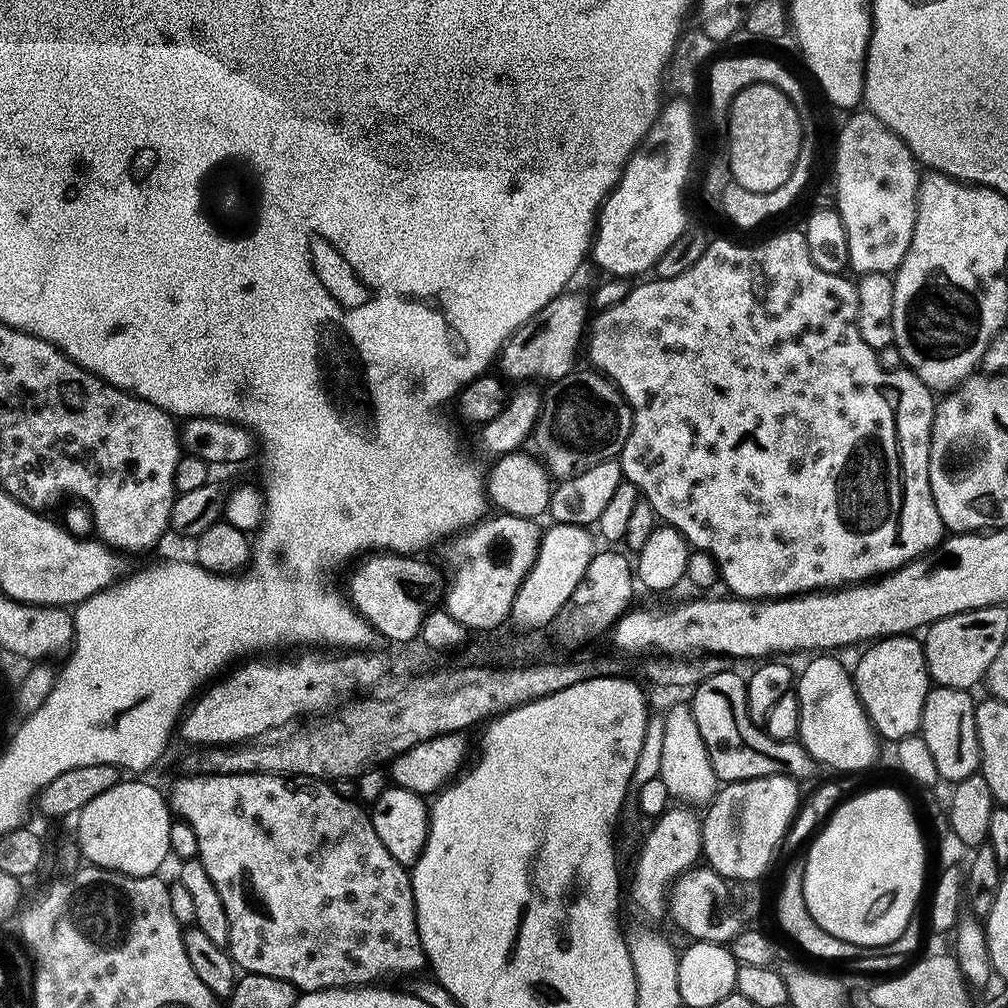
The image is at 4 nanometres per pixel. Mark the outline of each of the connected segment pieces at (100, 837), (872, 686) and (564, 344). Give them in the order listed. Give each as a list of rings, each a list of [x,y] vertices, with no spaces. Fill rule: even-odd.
[[[121,779],[119,783],[98,794],[88,805],[81,809],[75,817],[76,835],[74,841],[80,855],[93,868],[105,868],[111,872],[121,872],[127,876],[155,876],[161,870],[164,859],[169,859],[170,826],[174,822],[169,801],[152,784],[143,784],[140,780]]]
[[[912,634],[885,636],[883,640],[869,643],[854,667],[856,693],[868,720],[875,728],[877,737],[884,739],[885,736],[890,742],[900,741],[919,729],[924,703],[930,691],[924,646],[916,638]]]
[[[565,290],[550,302],[546,302],[546,306],[542,306],[542,310],[538,310],[538,314],[532,317],[530,327],[517,328],[504,343],[498,357],[498,368],[500,364],[499,371],[509,381],[532,382],[535,381],[532,380],[535,376],[545,376],[548,382],[555,382],[569,376],[577,367],[576,355],[579,352],[581,355],[586,329],[590,323],[590,304],[587,299],[583,300],[578,293],[572,291]]]

